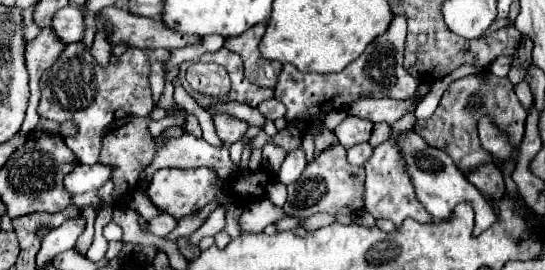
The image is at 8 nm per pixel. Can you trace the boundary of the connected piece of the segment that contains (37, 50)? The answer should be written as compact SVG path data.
M42 30L28 46L26 46L26 68L30 74L30 102L28 102L28 110L26 110L26 118L22 124L24 132L30 132L36 128L40 116L36 112L38 108L38 100L40 100L40 76L44 74L46 68L50 68L58 56L62 54L66 46L62 44L62 40L58 40L58 36L54 34L54 30Z

